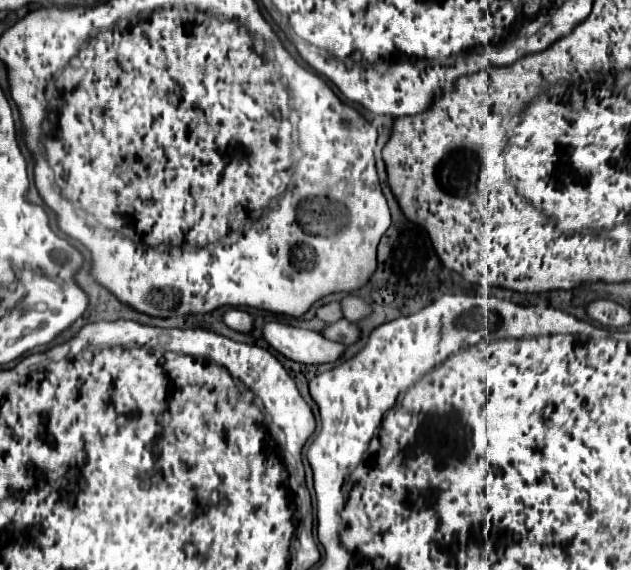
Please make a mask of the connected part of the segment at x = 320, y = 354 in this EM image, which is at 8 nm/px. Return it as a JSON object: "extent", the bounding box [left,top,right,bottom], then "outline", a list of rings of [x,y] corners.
{"extent":[263,321,345,365],"outline":[[[279,321],[265,323],[263,337],[281,355],[289,357],[291,361],[305,363],[305,365],[333,363],[341,357],[341,353],[345,349],[345,345],[329,341],[317,331],[291,327],[291,325],[285,325]]]}

